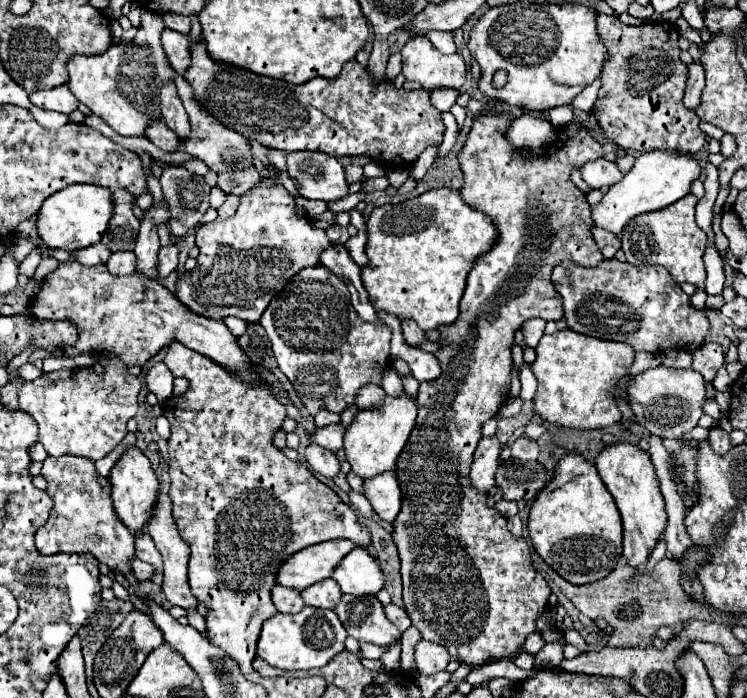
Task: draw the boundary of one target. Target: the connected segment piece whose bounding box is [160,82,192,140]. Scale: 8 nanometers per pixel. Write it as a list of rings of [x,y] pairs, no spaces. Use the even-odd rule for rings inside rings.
[[[170,82],[160,90],[160,106],[162,106],[162,118],[182,140],[188,140],[192,136],[188,112],[182,106],[182,100],[176,92],[176,86]]]

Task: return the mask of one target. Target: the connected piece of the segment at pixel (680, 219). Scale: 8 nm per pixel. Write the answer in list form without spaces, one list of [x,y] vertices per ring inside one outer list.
[[[694,194],[684,196],[676,204],[648,212],[646,216],[636,216],[628,222],[622,234],[622,250],[626,252],[628,262],[632,264],[660,264],[664,266],[674,282],[694,284],[696,288],[704,288],[706,284],[706,270],[702,262],[702,254],[706,248],[706,234],[694,220],[694,206],[698,198]]]

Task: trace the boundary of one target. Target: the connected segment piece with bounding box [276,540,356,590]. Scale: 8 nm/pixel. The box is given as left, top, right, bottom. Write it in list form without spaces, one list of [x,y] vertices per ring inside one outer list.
[[[332,540],[308,546],[296,556],[288,558],[278,570],[278,584],[304,590],[310,584],[316,584],[324,578],[330,578],[332,570],[340,564],[340,560],[356,548],[350,540]]]

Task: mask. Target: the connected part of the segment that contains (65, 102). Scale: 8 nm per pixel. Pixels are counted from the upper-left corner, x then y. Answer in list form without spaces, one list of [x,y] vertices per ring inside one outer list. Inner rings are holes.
[[[64,84],[64,86],[58,86],[58,88],[52,88],[52,90],[38,90],[30,94],[30,102],[38,108],[44,108],[44,110],[56,110],[56,112],[64,112],[64,114],[70,114],[78,108],[78,100],[72,96],[70,88]]]

